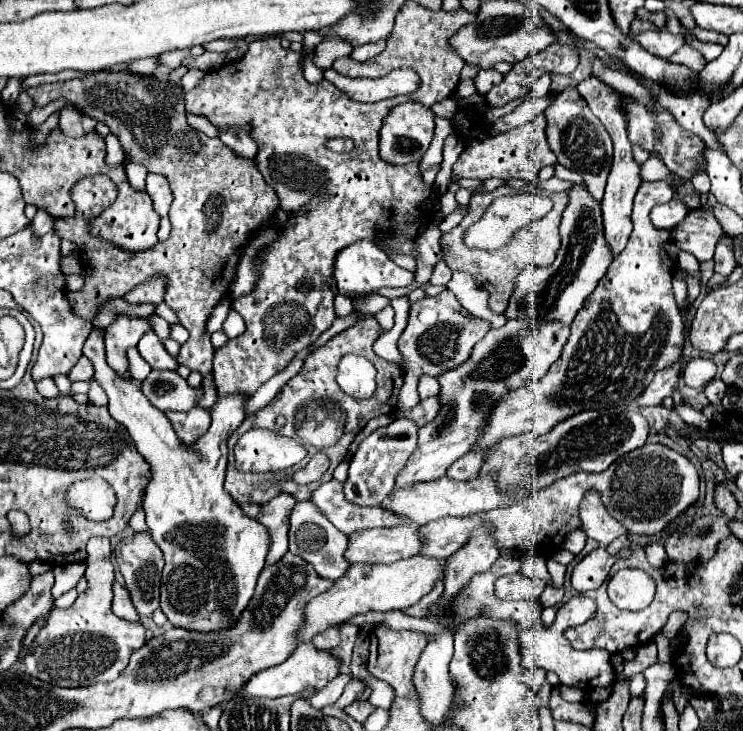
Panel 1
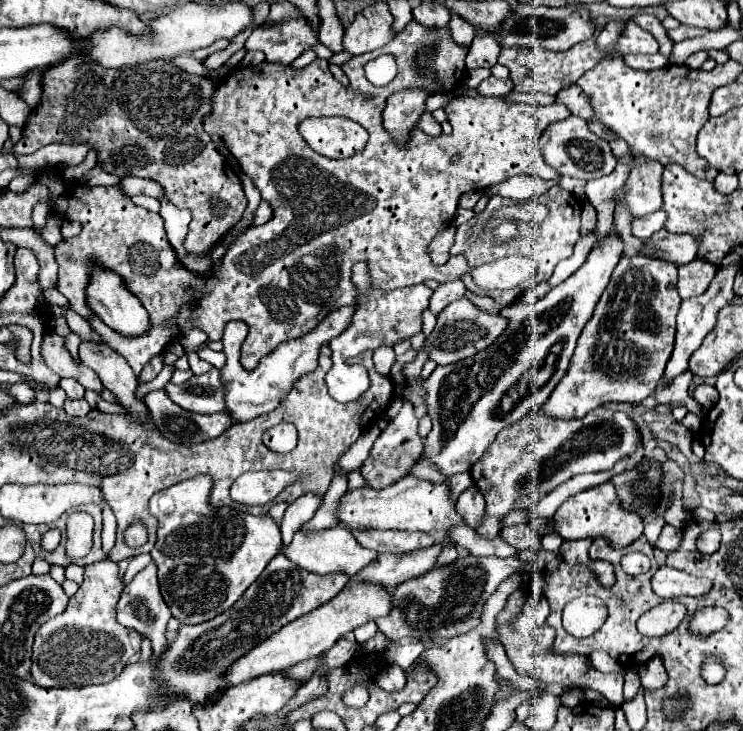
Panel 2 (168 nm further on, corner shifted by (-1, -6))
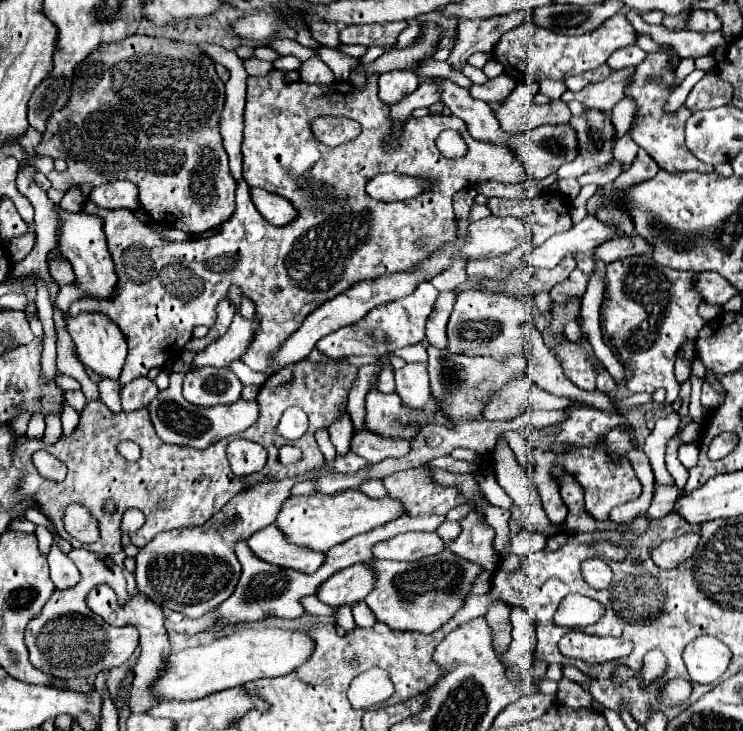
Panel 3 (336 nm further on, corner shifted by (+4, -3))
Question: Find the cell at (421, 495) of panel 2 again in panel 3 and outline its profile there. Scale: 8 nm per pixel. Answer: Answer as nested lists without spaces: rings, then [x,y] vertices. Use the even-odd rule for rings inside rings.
[[[341,490],[335,494],[311,494],[311,496],[289,496],[275,520],[275,526],[289,538],[289,542],[309,548],[327,552],[331,546],[343,544],[345,540],[369,532],[375,526],[381,526],[393,518],[403,514],[403,506],[399,500],[393,498],[369,498],[361,490]]]

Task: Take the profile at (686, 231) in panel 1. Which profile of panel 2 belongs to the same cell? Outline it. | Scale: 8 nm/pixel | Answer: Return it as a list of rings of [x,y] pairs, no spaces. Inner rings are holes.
[[[660,229],[658,233],[654,233],[648,239],[648,247],[644,249],[646,255],[654,255],[654,245],[668,257],[668,261],[676,263],[676,265],[684,265],[696,259],[696,249],[700,249],[696,245],[696,241],[692,237],[684,235],[676,235],[676,233],[668,233],[666,229]]]

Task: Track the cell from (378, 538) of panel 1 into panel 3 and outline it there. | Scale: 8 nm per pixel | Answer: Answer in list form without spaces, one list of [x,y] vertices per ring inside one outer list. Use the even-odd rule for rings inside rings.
[[[275,524],[257,530],[251,538],[247,538],[247,546],[259,560],[271,562],[281,568],[301,570],[303,574],[315,572],[325,560],[323,552],[313,552],[287,542],[287,538],[279,532],[279,528],[275,528]]]

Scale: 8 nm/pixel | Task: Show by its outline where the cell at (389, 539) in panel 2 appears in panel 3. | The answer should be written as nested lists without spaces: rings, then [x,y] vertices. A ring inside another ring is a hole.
[[[409,532],[399,534],[387,542],[379,542],[373,548],[373,556],[379,560],[419,560],[439,554],[445,548],[443,540],[435,532]]]

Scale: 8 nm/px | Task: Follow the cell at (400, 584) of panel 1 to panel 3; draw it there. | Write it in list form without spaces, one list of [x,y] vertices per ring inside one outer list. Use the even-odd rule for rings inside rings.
[[[275,626],[239,630],[211,644],[171,654],[153,684],[153,694],[159,702],[205,698],[213,692],[235,688],[257,678],[289,674],[291,670],[299,668],[311,656],[311,652],[313,640],[295,630],[281,630]]]

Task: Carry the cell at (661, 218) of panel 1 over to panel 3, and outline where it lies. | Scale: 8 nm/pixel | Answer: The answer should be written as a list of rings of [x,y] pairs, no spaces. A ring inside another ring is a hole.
[[[585,216],[579,224],[573,224],[571,230],[551,236],[539,248],[525,254],[523,260],[533,268],[555,268],[567,256],[579,252],[591,254],[595,246],[603,244],[613,234],[615,228],[611,224],[605,224],[595,216]]]

